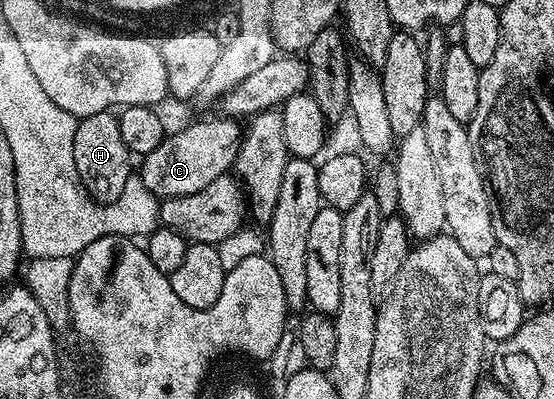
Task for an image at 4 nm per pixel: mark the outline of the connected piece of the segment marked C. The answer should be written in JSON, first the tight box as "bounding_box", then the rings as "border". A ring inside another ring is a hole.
{"bounding_box":[141,119,244,198],"border":[[[217,119],[198,120],[179,132],[171,131],[156,150],[141,157],[142,184],[149,195],[162,198],[196,194],[196,190],[204,190],[208,182],[216,182],[216,178],[227,175],[233,169],[244,128],[237,119]]]}

